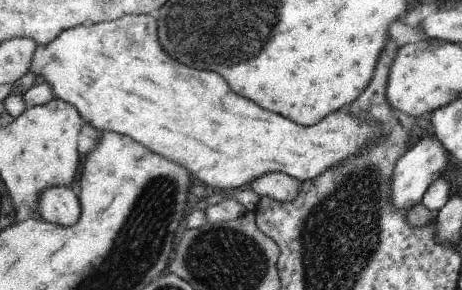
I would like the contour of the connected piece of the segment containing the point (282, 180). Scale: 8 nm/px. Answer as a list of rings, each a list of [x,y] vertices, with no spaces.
[[[267,173],[251,181],[251,187],[257,195],[271,197],[275,201],[293,201],[299,193],[300,182],[285,173]]]

